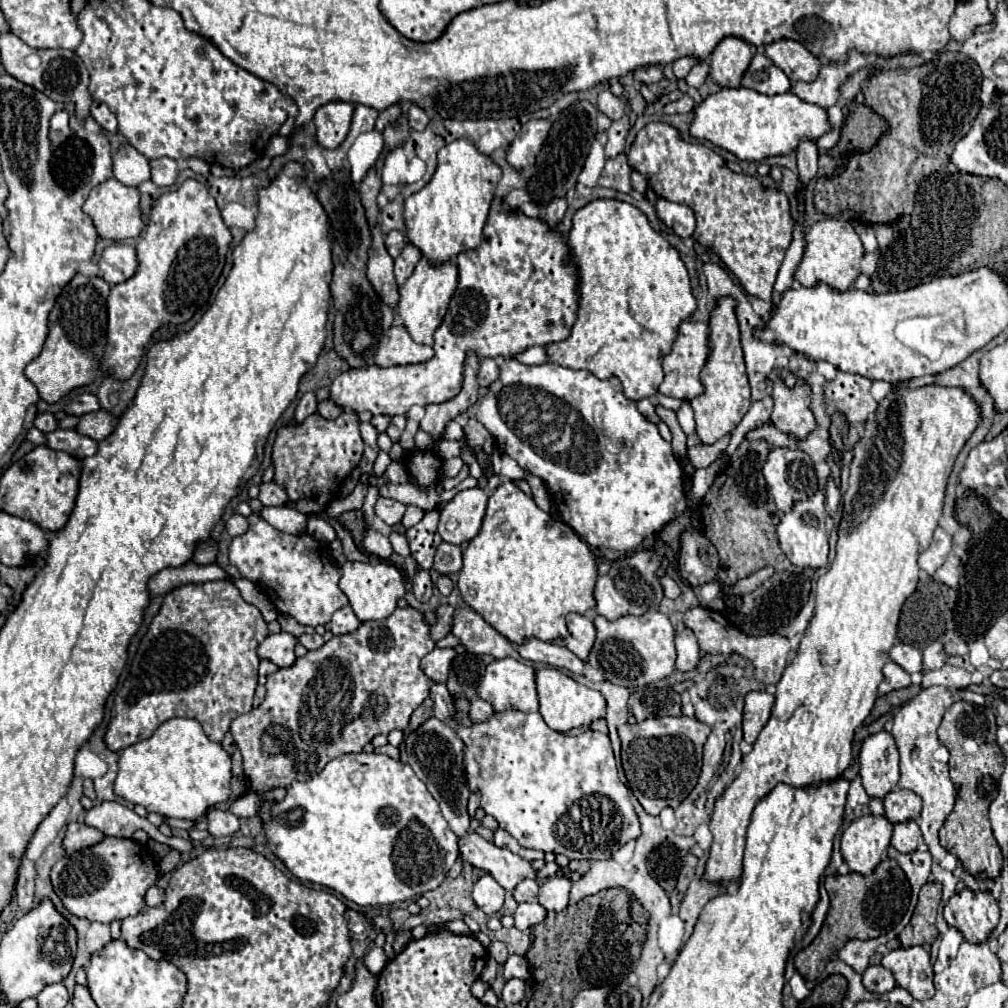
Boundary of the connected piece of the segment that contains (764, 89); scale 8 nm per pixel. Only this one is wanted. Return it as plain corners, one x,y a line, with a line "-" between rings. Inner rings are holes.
759,52
753,56
749,68
745,70
745,74
741,78
741,86
753,88
767,96
773,96
773,94
787,92
791,82
765,54

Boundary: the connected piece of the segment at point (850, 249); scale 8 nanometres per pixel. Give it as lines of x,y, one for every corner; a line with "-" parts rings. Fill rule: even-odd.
825,218
815,222
807,232
807,246
805,246
805,254
803,260
799,264
799,268
795,270
795,280
803,286
815,286
819,282
845,292
853,286
853,282
857,280
857,276
861,274
861,258
865,254
863,244
857,236
857,232
853,230
853,226
845,220
839,218

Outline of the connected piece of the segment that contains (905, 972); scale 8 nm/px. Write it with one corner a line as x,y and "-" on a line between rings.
921,946
897,948
887,952
883,956
883,966
893,972
897,984
905,988
913,998
925,1000
935,994
929,952

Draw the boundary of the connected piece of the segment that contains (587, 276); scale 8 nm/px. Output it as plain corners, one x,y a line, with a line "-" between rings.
593,200
589,202
587,206
579,208
573,216
573,228
569,232
569,246
573,250
573,264
579,266
579,310
577,310
577,322
571,330
571,336
561,342
561,344
551,344
547,346
547,354
551,358
551,362
555,364
561,364
561,366
567,366
567,368
583,368
583,370
589,370
593,372
597,378
609,378
609,376
617,376
623,384
623,390
625,390
625,396
629,400
643,400
643,398
653,398
659,390
659,384
663,382
663,370
661,370
661,362
663,362
663,356
670,353
677,338
677,330
681,326
681,322
686,320
695,312
697,308
697,301
692,294
691,282
689,282
689,274
687,274
687,268
683,264
683,260
679,258
677,250
659,234
651,228
647,216
635,208
633,204
627,204
623,200

